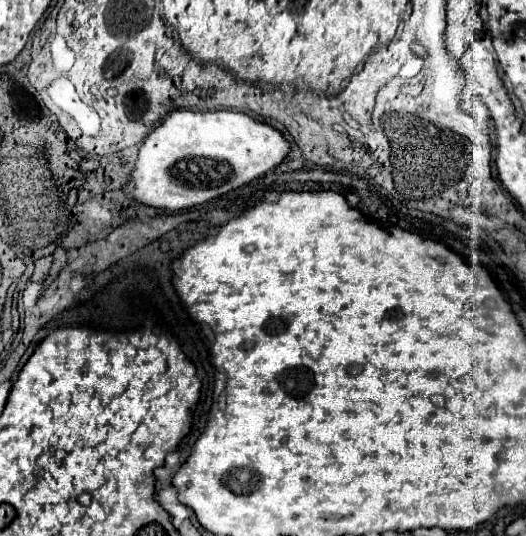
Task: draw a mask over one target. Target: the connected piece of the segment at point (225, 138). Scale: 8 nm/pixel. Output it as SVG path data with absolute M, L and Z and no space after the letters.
M175 110L171 112L145 140L139 150L139 158L133 170L135 192L133 196L155 208L183 210L197 204L205 204L217 196L223 196L265 172L277 168L291 152L289 140L273 126L253 120L245 112L233 110Z

